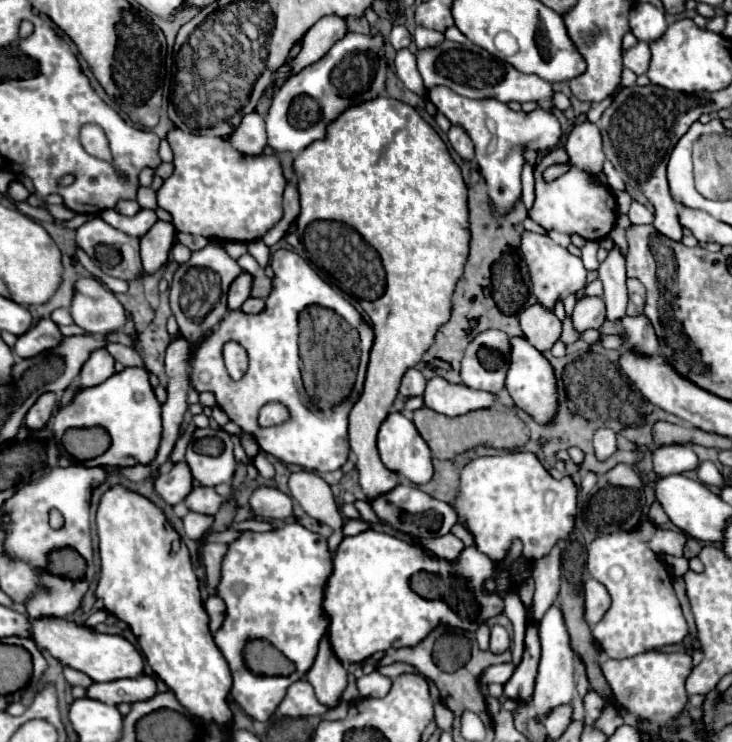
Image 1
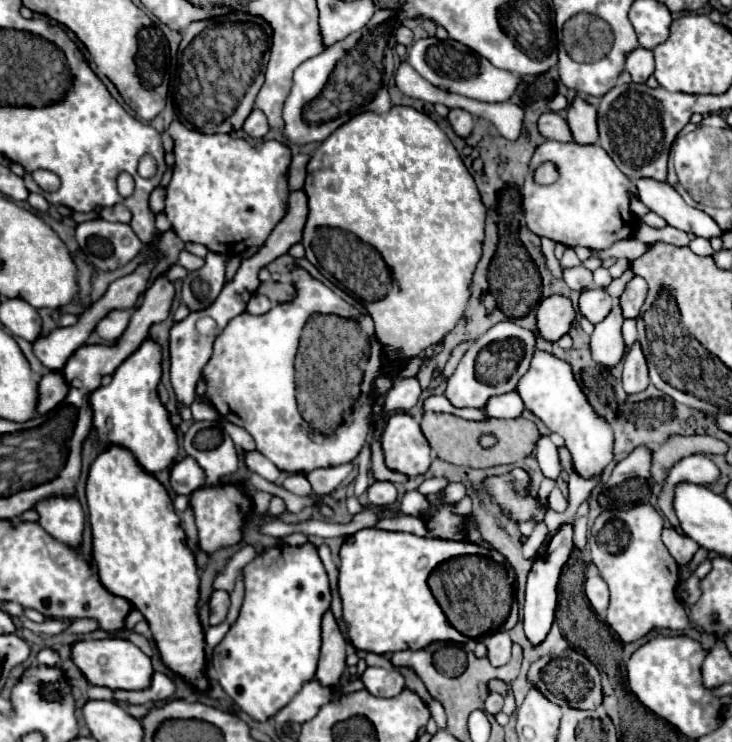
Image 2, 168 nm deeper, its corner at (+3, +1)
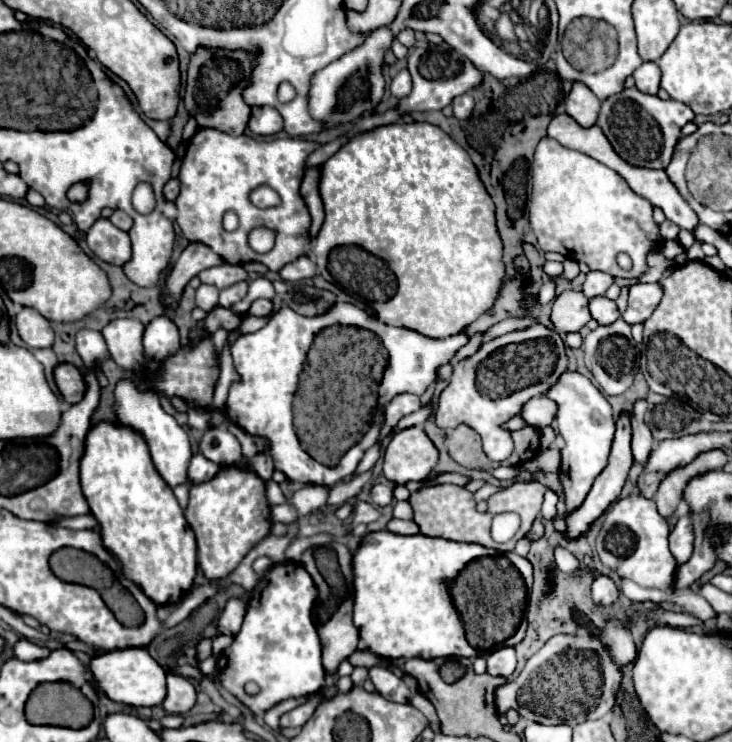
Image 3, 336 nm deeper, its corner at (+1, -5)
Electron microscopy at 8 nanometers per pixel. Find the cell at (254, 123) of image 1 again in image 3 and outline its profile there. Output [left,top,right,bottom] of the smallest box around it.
[249,106,283,136]

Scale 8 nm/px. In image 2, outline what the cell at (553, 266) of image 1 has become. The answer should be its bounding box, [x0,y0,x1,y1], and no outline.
[563,266,593,290]

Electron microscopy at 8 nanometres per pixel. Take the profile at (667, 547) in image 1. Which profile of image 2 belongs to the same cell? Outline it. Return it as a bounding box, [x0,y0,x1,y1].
[663,528,699,566]

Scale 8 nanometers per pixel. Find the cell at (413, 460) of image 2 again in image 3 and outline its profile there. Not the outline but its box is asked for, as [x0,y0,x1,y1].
[383,426,437,484]

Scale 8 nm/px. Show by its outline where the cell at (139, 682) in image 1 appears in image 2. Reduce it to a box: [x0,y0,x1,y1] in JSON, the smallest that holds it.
[115,672,175,704]

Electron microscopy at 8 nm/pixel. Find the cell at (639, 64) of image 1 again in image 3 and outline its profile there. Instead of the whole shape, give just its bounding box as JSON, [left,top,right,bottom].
[633,62,661,94]

